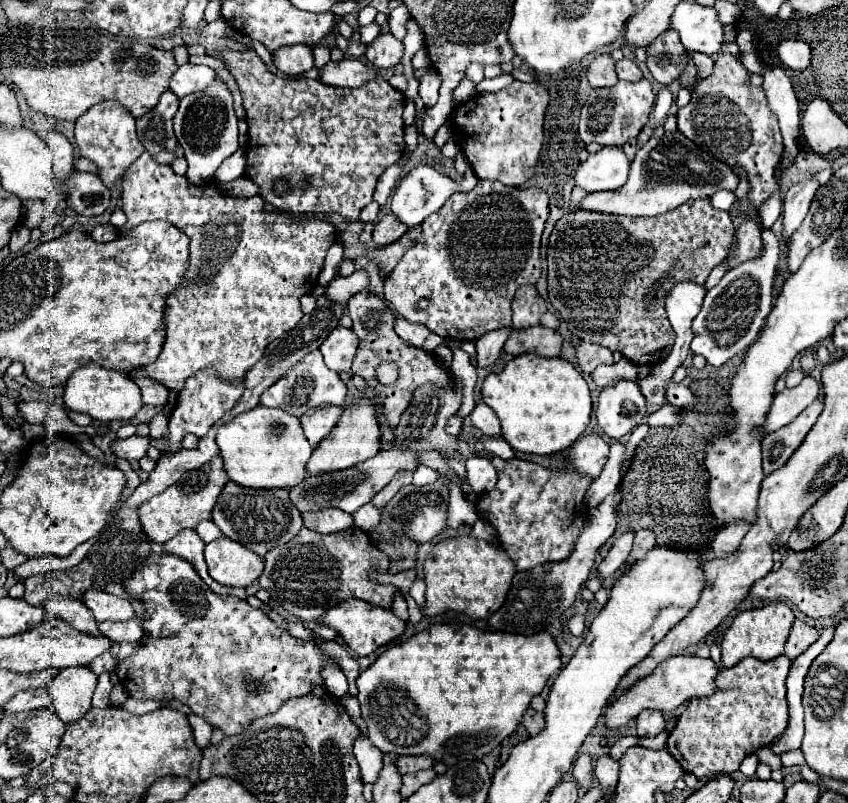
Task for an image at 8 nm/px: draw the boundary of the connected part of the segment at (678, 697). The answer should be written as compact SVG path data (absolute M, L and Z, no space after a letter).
M672 656L666 662L662 662L650 676L642 678L628 690L628 694L616 698L608 710L606 710L606 726L608 728L620 728L626 726L632 718L636 718L646 708L656 708L660 712L676 712L678 706L682 706L690 698L708 696L714 694L718 686L714 686L716 676L720 672L720 666L714 664L710 658L698 658L698 656Z

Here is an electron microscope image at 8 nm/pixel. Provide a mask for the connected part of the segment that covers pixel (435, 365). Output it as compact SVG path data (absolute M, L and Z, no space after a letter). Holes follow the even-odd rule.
M362 290L354 294L348 302L348 316L352 318L352 330L360 338L360 346L352 364L352 374L360 374L370 386L376 402L382 406L382 416L390 428L396 428L402 412L410 406L414 390L426 382L432 382L440 388L448 388L452 384L452 372L438 360L438 356L430 350L418 350L408 342L402 342L394 332L394 310L370 290ZM384 362L398 366L398 378L392 384L380 384L376 378L376 368Z

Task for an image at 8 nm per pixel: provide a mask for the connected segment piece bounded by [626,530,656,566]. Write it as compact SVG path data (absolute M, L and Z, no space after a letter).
M640 530L640 532L636 532L634 546L632 546L632 552L630 552L626 564L628 564L628 566L636 564L636 562L642 560L654 546L656 546L656 542L654 542L654 532L650 532L650 530Z

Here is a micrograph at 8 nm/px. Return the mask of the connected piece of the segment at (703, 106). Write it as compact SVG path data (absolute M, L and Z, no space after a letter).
M722 54L714 72L692 90L690 104L678 110L678 130L686 138L728 166L738 164L748 172L750 198L736 199L730 209L732 217L744 217L749 208L760 208L772 194L780 192L774 176L784 150L778 120L766 104L764 90L750 86L748 76L750 72L734 60L734 54Z

